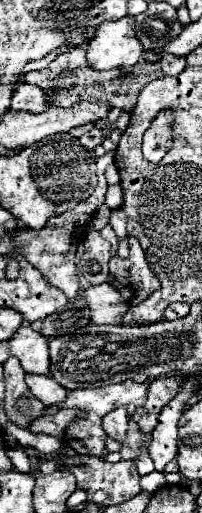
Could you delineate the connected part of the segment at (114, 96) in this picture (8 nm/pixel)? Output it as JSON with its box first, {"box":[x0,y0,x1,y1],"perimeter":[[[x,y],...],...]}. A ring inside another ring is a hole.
{"box":[24,46,186,112],"perimeter":[[[78,46],[60,54],[44,70],[24,74],[24,82],[40,86],[44,90],[46,102],[58,108],[74,106],[76,102],[110,102],[112,106],[130,112],[136,106],[136,96],[146,82],[165,75],[176,76],[184,70],[184,66],[186,66],[184,58],[170,58],[170,54],[164,52],[155,54],[152,51],[145,51],[134,66],[114,68],[110,72],[96,72],[88,70],[88,64],[84,62],[84,46]]]}

